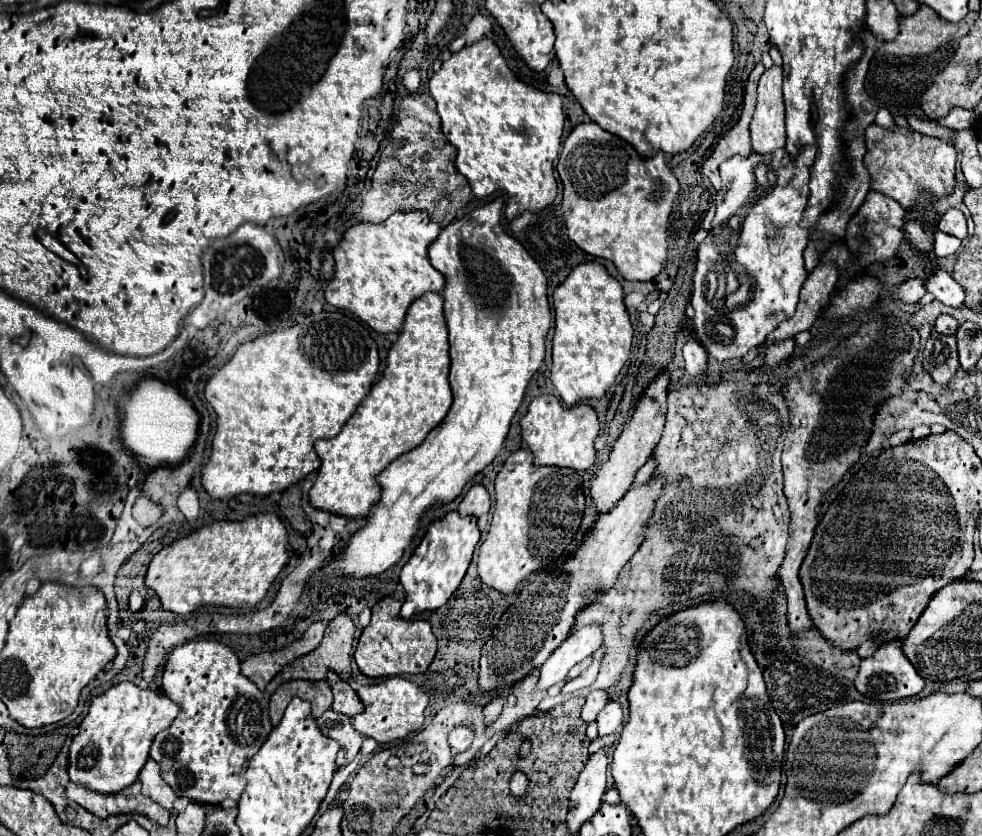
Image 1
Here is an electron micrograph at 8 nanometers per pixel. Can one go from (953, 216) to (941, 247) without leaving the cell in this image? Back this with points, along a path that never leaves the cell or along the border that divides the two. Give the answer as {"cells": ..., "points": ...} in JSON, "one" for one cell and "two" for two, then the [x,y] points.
{"cells":"two","points":[[934,230],[940,230],[941,232],[945,232],[945,234],[950,234],[951,236],[954,236],[955,238],[962,240],[963,242]]}

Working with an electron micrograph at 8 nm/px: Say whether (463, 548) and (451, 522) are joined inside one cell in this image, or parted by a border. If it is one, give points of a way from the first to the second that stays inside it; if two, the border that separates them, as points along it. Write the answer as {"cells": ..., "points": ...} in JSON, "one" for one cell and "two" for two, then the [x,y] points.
{"cells":"one","points":[[467,547],[466,527]]}

